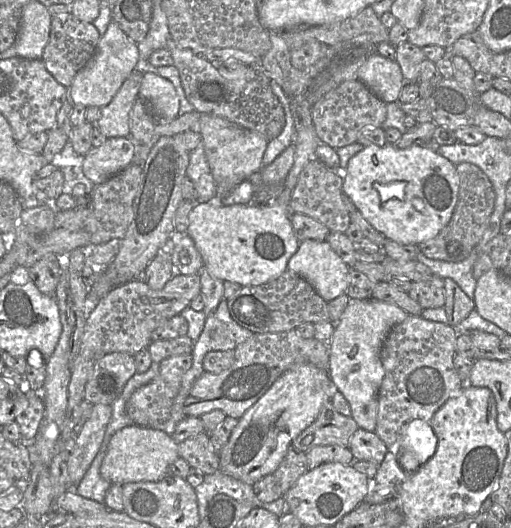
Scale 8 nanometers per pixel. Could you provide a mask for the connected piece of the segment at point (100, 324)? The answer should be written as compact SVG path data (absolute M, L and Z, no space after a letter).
M194 274L175 276L160 290L151 289L142 279L133 280L112 289L101 298L88 315L79 352L72 362L68 386L70 421L73 421L75 407L84 400L86 383L99 359L116 352L134 356L147 349L152 342L153 331L166 320L181 314L200 292L200 276Z

